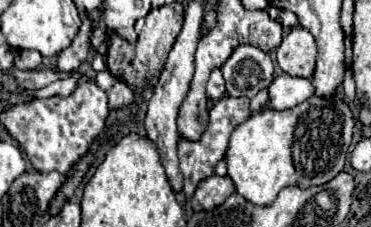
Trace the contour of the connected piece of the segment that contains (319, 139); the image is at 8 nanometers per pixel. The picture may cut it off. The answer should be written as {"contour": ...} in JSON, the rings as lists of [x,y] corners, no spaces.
{"contour":[[[311,96],[297,108],[253,112],[233,134],[227,148],[227,176],[235,182],[237,192],[257,206],[269,206],[281,188],[309,188],[327,184],[345,166],[353,134],[353,114],[339,98]]]}

